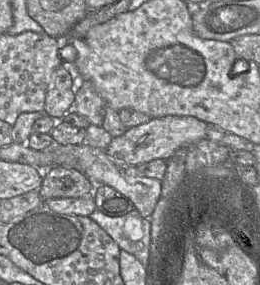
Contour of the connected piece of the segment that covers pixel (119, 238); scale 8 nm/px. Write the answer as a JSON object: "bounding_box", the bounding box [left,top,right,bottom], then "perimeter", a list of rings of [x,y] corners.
{"bounding_box":[89,209,150,266],"perimeter":[[[95,209],[89,218],[96,222],[119,246],[134,255],[144,266],[149,264],[150,221],[132,210],[120,217],[110,217]]]}

